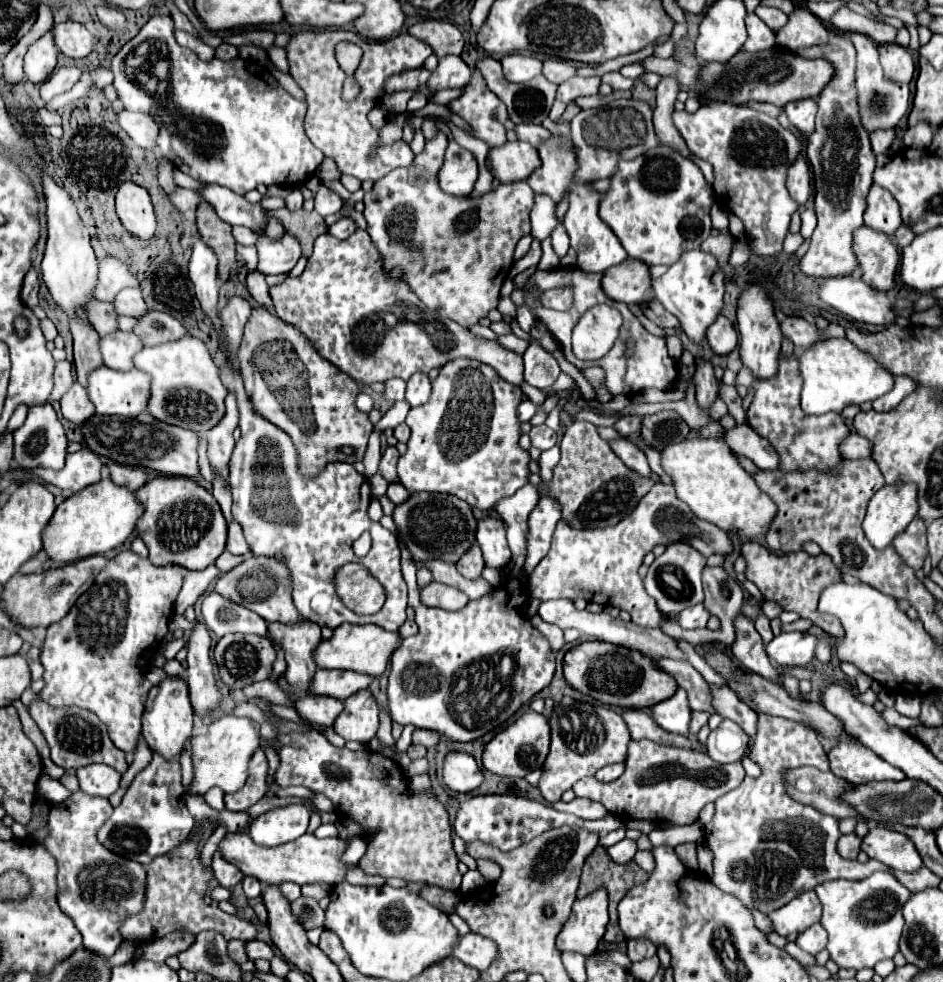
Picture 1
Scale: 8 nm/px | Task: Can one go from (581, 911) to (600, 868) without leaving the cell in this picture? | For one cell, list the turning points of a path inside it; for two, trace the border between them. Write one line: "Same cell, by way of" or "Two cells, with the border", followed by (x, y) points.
Two cells, with the border (578, 898), (588, 897), (588, 894), (591, 894), (598, 888), (605, 888), (607, 891), (609, 922), (603, 940)

